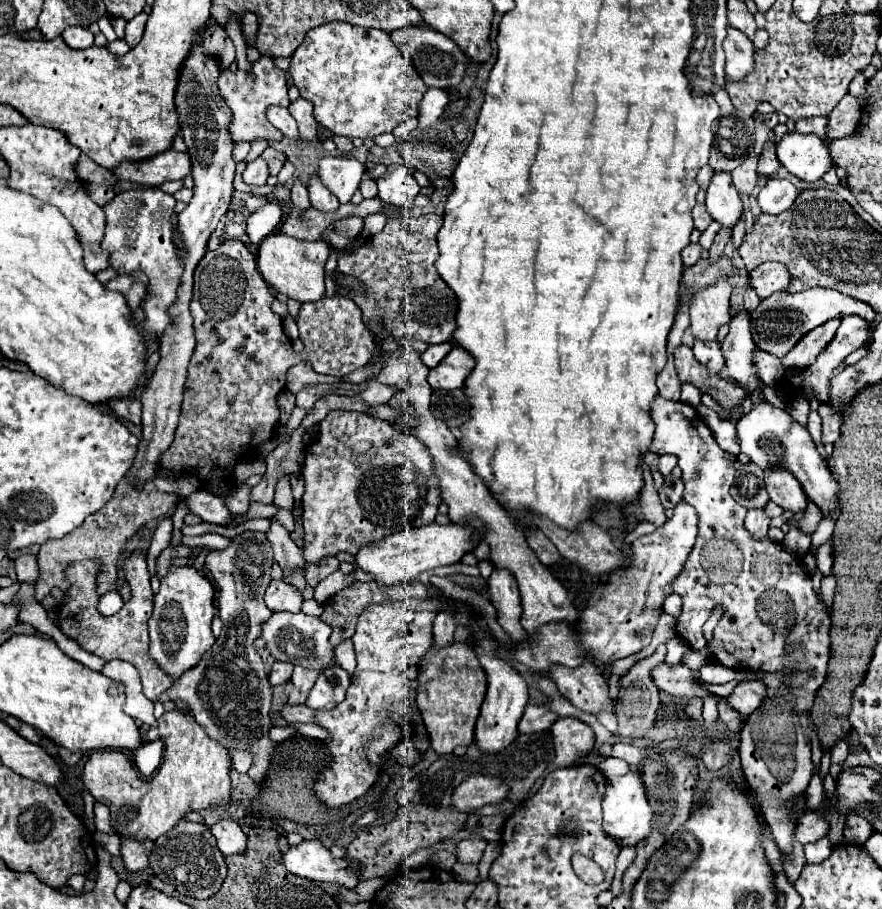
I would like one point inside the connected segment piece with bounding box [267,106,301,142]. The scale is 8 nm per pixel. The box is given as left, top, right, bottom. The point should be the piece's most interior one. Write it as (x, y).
(280, 118)

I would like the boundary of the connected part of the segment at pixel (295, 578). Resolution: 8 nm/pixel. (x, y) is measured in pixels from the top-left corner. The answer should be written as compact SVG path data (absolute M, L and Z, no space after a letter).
M299 568L295 574L291 572L291 576L283 576L283 582L295 586L295 588L303 594L303 590L307 588L307 582L305 582L305 568Z

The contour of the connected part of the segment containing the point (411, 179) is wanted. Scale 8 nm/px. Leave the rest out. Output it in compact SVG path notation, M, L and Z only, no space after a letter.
M405 164L387 166L387 172L377 178L379 198L385 204L393 206L411 206L411 200L419 194L419 184L415 180L415 172Z

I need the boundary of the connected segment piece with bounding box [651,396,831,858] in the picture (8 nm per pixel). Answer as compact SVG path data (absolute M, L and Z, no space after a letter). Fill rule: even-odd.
M661 396L653 400L651 406L651 418L655 420L655 434L651 440L651 450L655 454L675 454L677 466L683 470L683 482L685 492L683 500L691 504L697 510L699 516L699 534L697 542L679 574L679 578L673 582L673 590L683 598L683 612L677 618L677 634L687 640L687 644L695 650L709 648L715 662L723 664L725 668L735 670L753 670L753 672L769 672L769 674L781 674L773 678L765 678L767 696L763 698L761 708L757 708L751 716L747 716L741 732L739 732L739 756L741 766L745 772L745 780L759 804L761 816L771 828L773 840L781 854L785 858L793 852L793 828L795 828L795 810L797 802L805 794L811 774L813 774L813 762L811 762L811 728L809 728L809 712L815 700L817 690L825 682L827 676L827 662L831 656L831 616L827 612L825 602L819 598L819 594L813 590L813 582L803 570L801 560L795 554L789 554L779 542L767 540L755 540L749 536L745 528L745 514L747 508L737 504L729 488L735 478L733 462L735 456L723 452L715 438L711 436L711 430L701 420L695 408L683 402L669 402ZM715 606L723 606L725 614L721 618L721 628L715 628L715 636L711 642L703 638L703 624L709 620Z

